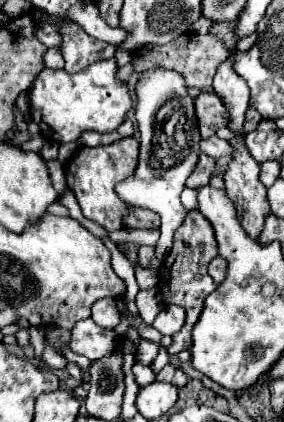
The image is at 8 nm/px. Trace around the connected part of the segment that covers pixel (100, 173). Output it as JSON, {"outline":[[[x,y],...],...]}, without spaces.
{"outline":[[[134,136],[122,138],[114,144],[108,146],[96,146],[96,148],[80,148],[80,152],[66,162],[66,182],[68,188],[74,192],[82,214],[100,226],[104,226],[108,232],[112,230],[122,230],[122,216],[130,210],[128,204],[120,202],[118,194],[114,192],[116,182],[122,182],[126,174],[132,174],[136,166],[136,156],[138,156],[138,140]]]}

